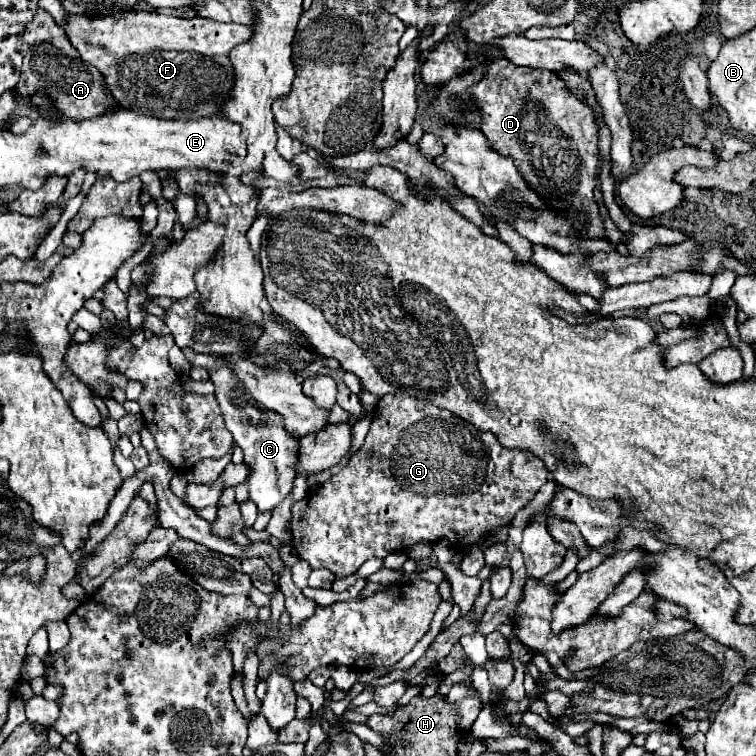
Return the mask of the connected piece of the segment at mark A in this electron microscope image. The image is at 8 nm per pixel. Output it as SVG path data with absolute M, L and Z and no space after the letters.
M40 8L36 12L36 18L24 32L24 40L30 44L30 52L24 58L20 82L16 84L18 94L24 94L26 98L28 94L32 94L32 90L48 90L48 94L56 98L56 106L60 106L60 110L64 110L64 116L72 120L100 116L108 106L114 104L112 96L102 88L102 74L80 58L66 32L56 26L54 18L46 10Z

